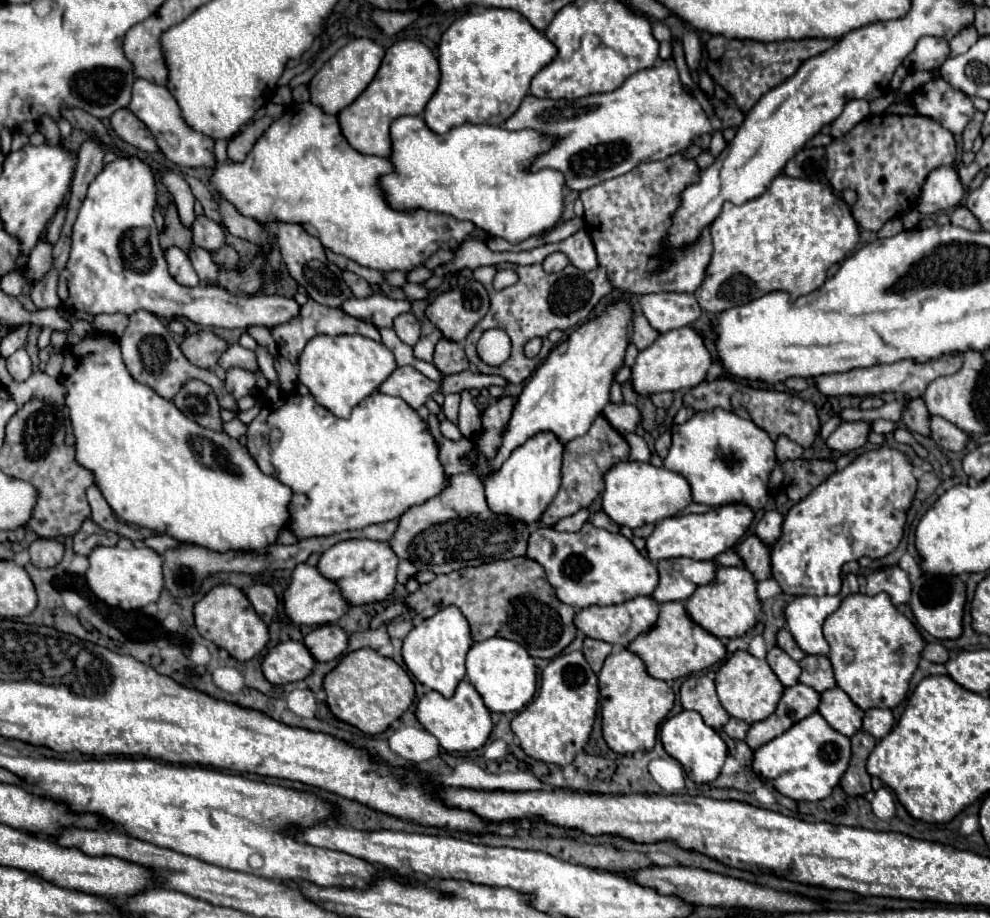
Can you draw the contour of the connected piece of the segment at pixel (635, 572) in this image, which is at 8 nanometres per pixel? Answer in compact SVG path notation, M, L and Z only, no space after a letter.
M590 521L576 533L540 527L530 533L526 557L538 561L556 597L574 609L590 605L616 605L638 595L650 595L658 585L656 567L640 555L630 539L594 527Z

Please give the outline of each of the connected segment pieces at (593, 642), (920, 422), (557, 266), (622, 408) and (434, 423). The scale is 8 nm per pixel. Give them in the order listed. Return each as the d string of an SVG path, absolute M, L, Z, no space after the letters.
M584 639L584 647L582 647L582 653L588 661L588 665L592 667L594 673L600 671L604 659L610 655L612 651L612 645L606 643L606 641L598 641L598 639Z
M910 399L902 409L902 423L910 431L916 431L920 435L928 435L930 433L928 419L930 419L930 413L928 413L928 409L926 409L922 399Z
M550 253L550 255L544 259L542 265L544 265L546 271L554 273L554 271L562 271L568 263L570 263L570 261L568 261L568 257L566 257L564 253Z
M608 403L602 411L602 415L606 415L606 419L610 421L610 425L618 431L618 433L634 433L636 427L642 423L642 415L640 411L630 405L630 403Z
M430 414L427 421L429 430L434 435L434 441L438 445L438 459L444 467L444 471L448 475L456 475L456 473L464 473L468 471L470 467L464 465L460 461L460 455L466 453L468 449L474 447L474 443L470 439L462 439L462 441L450 441L446 437L442 437L440 432L440 423L436 415Z

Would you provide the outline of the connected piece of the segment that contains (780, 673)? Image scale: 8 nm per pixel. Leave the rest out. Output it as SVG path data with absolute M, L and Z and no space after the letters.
M772 647L766 655L766 661L770 665L770 669L776 673L776 677L780 679L780 683L784 687L790 687L794 683L798 683L798 675L800 675L800 667L794 659L790 659L780 647Z

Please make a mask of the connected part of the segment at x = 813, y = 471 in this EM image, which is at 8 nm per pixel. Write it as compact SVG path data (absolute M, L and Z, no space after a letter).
M822 459L786 461L782 463L782 469L784 469L782 489L792 501L804 499L818 483L826 481L826 477L836 471L832 461L822 461Z

